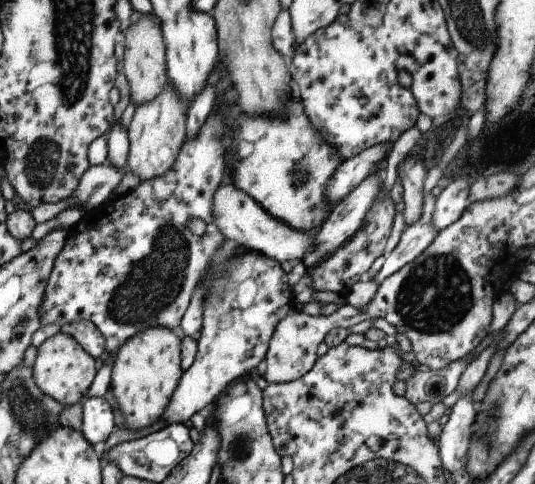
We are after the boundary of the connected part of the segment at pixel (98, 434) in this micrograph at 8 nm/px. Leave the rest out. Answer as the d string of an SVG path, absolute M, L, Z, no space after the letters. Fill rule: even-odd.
M88 398L81 402L80 432L92 447L104 442L115 431L113 412L104 398Z

